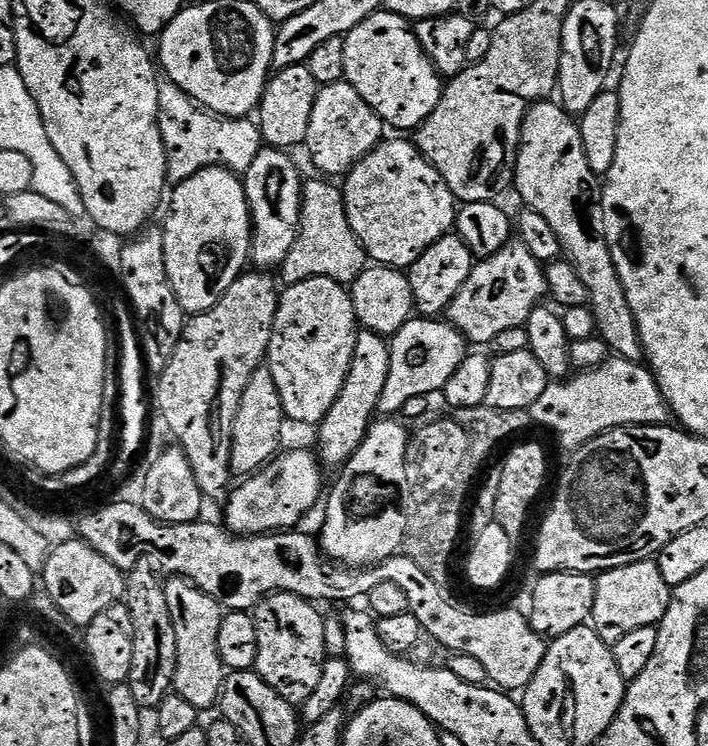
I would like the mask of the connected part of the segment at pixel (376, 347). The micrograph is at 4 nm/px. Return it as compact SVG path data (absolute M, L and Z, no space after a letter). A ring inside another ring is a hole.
M367 330L357 331L354 358L350 364L350 374L346 378L342 394L338 394L334 406L330 406L326 418L318 425L318 431L320 431L318 456L325 465L347 465L360 443L367 438L368 429L380 406L382 390L386 390L386 378L390 378L391 357L392 350L385 337Z

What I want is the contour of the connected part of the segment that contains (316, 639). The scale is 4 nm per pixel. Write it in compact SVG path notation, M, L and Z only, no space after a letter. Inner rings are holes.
M278 592L265 598L254 609L258 630L258 658L254 671L294 706L303 706L318 690L328 656L325 617L320 616L316 608L319 607L311 600L303 600L289 592Z

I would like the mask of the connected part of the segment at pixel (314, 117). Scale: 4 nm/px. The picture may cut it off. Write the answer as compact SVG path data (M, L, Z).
M346 82L326 84L317 91L316 101L314 102L314 114L310 114L309 134L306 143L307 150L312 151L312 164L320 171L317 173L323 174L328 178L336 178L332 176L343 177L356 167L358 161L364 160L372 152L375 152L385 139L385 136L386 125L384 121L366 103L362 98L362 94L358 94L358 90L354 90L354 86L350 86Z

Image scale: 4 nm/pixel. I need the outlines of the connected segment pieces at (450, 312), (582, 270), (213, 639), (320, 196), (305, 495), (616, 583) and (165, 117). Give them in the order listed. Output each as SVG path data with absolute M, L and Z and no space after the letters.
M516 238L508 243L505 248L498 250L498 254L494 254L489 260L479 261L473 267L470 278L466 280L462 290L454 298L452 305L448 307L446 320L447 323L454 325L458 331L463 332L465 340L473 345L491 345L498 338L498 334L507 328L525 327L530 314L543 301L540 299L544 295L547 297L549 292L545 265L538 258L534 258L534 254L524 245L523 241Z
M550 100L540 101L539 104L532 105L524 117L520 143L520 153L516 159L515 191L520 191L521 198L528 203L525 205L531 211L542 214L542 218L550 222L554 234L558 234L558 242L563 255L572 264L578 278L589 291L588 304L596 319L597 335L604 340L609 353L615 354L621 360L643 361L646 355L638 334L634 310L630 310L630 302L618 278L618 270L614 266L610 246L605 242L601 229L592 228L592 207L595 204L597 207L602 192L598 187L598 177L594 174L594 170L590 170L590 162L586 162L586 146L582 146L579 123L571 113L565 111L563 105Z
M183 578L167 581L168 605L176 623L175 695L186 698L197 710L215 709L224 688L226 669L218 650L218 632L222 630L225 609L210 594L206 594Z
M309 179L304 185L304 193L300 196L300 232L278 276L285 285L297 284L310 278L330 278L350 286L369 267L368 253L350 226L343 191L337 185L335 188L332 185L335 183L327 179L316 179L320 180Z
M296 448L293 452L281 451L272 457L259 472L241 479L240 485L227 493L224 520L229 532L238 536L267 536L297 527L296 524L316 503L321 503L324 476L320 473L321 461L315 451Z
M655 559L601 572L595 577L595 581L596 597L590 624L609 646L614 646L633 630L659 625L660 619L672 605L674 590L666 582L666 578L662 578L662 570Z
M171 82L165 83L158 94L158 122L166 150L168 184L172 186L186 182L188 178L207 168L228 168L237 174L248 172L250 166L254 166L254 160L258 158L261 148L266 144L260 132L260 125L255 119L217 116L215 112L200 107L178 85Z

